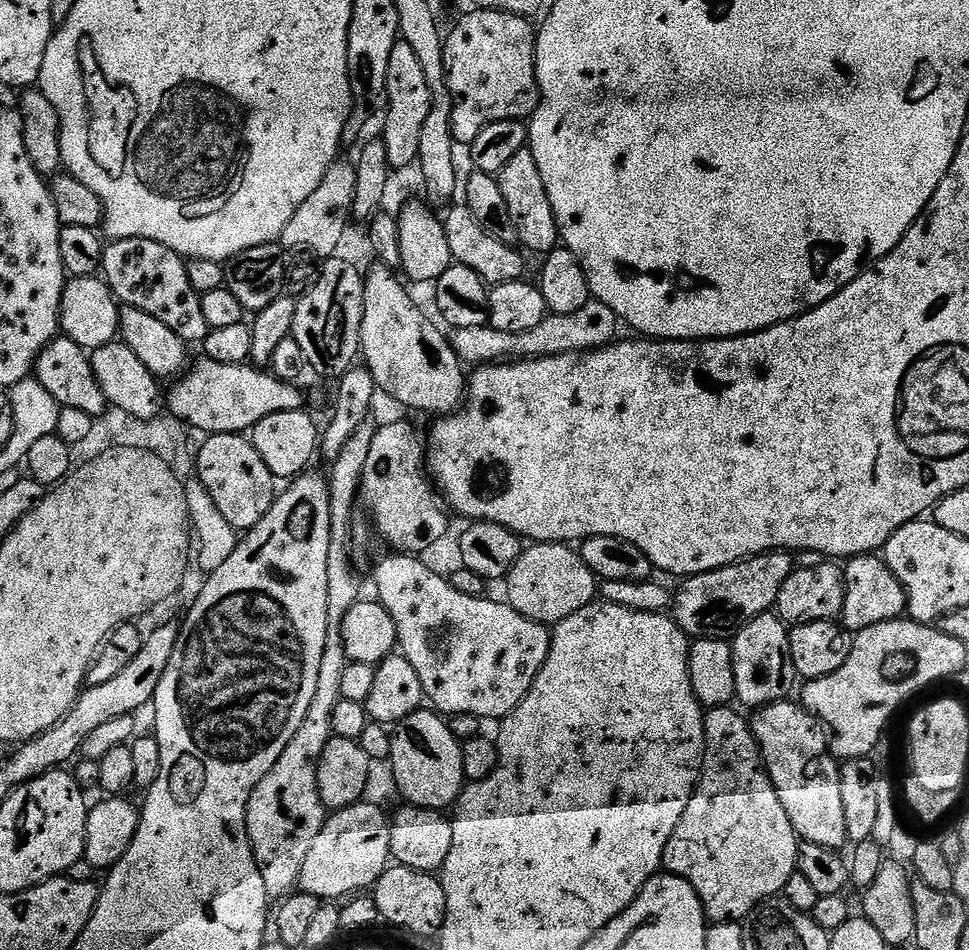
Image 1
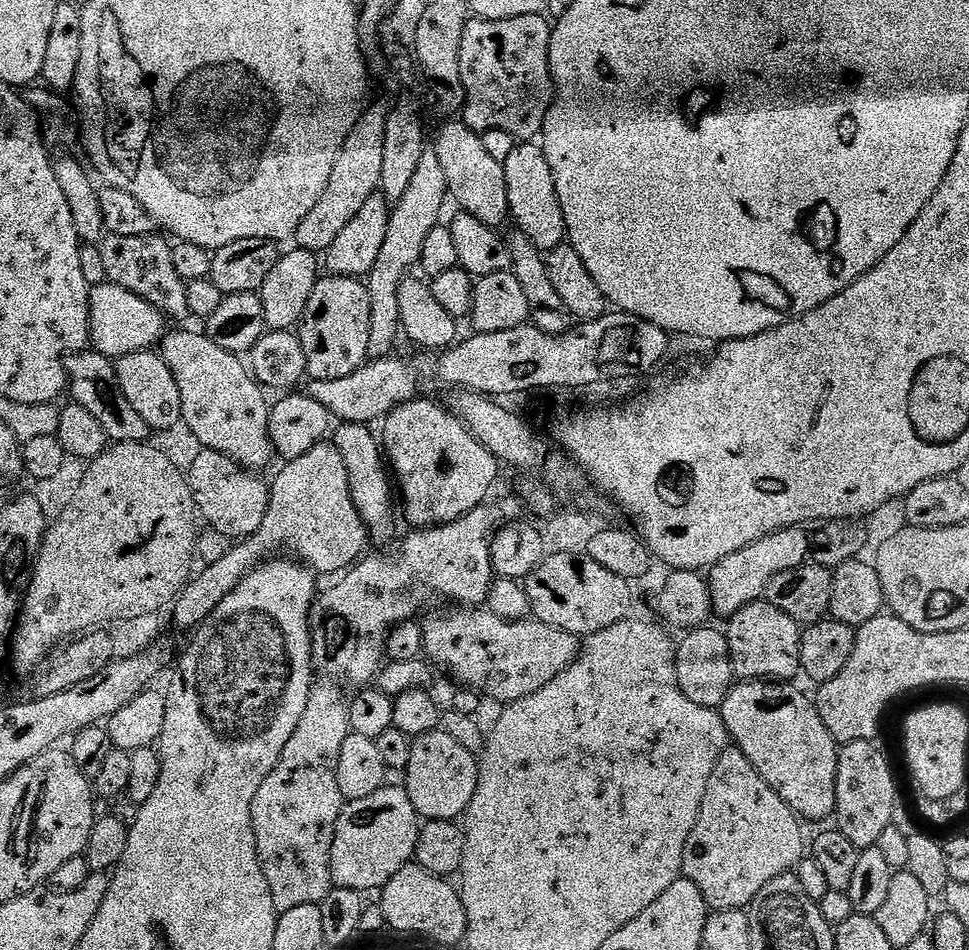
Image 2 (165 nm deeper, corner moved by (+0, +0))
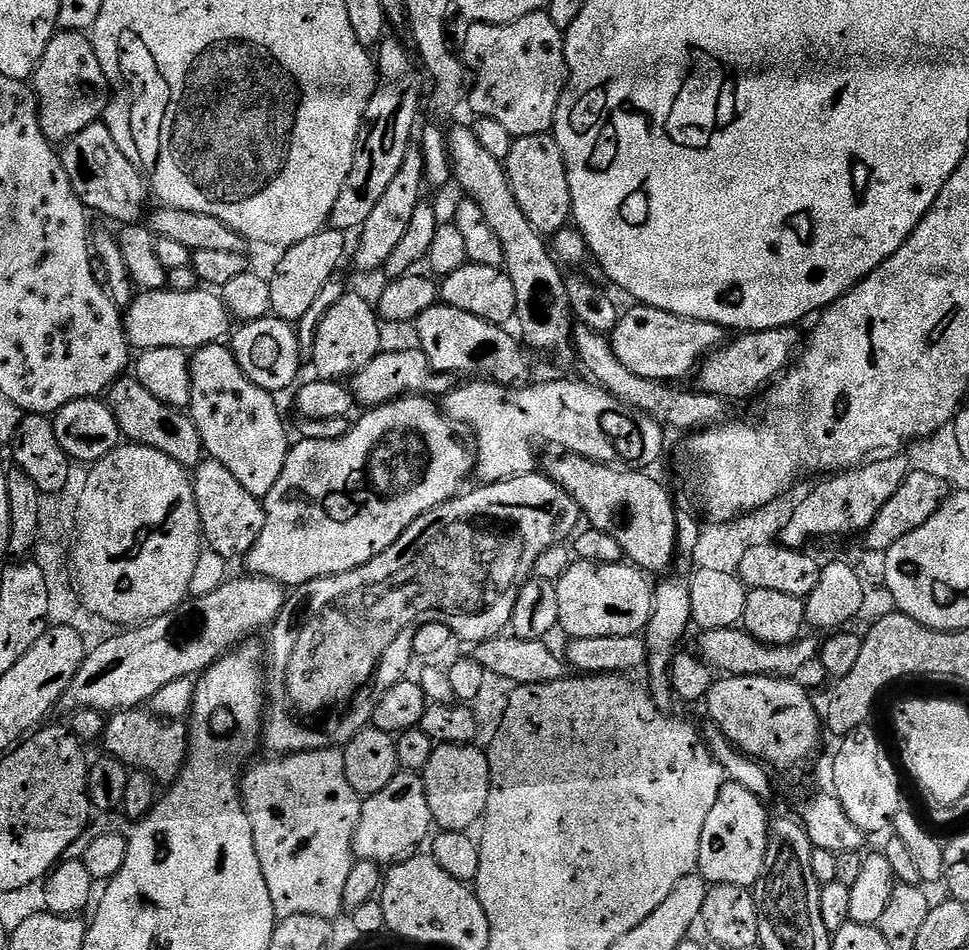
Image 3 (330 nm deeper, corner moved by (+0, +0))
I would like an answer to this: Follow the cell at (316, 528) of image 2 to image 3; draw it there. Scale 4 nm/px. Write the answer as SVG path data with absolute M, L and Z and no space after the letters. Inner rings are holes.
M406 396L390 403L382 404L377 408L365 411L364 416L349 427L347 434L341 439L299 439L298 444L293 443L288 449L286 466L282 466L282 474L278 474L278 482L274 482L274 490L270 494L262 497L266 522L262 526L262 534L258 534L258 542L254 542L252 549L248 551L246 563L247 571L254 576L265 576L274 582L283 584L285 589L295 590L301 588L303 584L314 582L318 578L327 576L341 576L344 572L354 570L382 554L422 514L442 506L447 500L452 500L461 495L465 487L464 479L473 475L476 467L476 437L475 433L467 424L458 423L456 420L445 416L443 411L437 406L437 403L429 397Z

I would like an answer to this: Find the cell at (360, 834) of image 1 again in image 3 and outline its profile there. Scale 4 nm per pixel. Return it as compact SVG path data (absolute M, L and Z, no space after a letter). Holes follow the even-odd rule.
M397 771L396 777L386 787L361 803L358 826L352 839L352 855L356 860L391 866L415 853L419 849L416 847L424 839L424 843L429 839L433 828L423 775Z

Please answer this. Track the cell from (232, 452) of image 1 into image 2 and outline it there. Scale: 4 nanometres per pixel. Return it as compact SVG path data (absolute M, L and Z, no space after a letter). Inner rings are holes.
M205 448L200 451L198 458L194 458L194 466L186 469L188 485L192 491L192 500L196 504L197 513L202 517L211 531L226 534L226 538L239 542L253 536L262 526L262 518L268 513L267 483L259 480L259 475L253 474L241 464L235 464L226 454L218 454L214 450Z

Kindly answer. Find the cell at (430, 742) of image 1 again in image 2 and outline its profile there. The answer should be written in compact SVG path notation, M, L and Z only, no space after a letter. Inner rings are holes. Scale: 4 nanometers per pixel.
M443 730L427 732L426 735L417 736L412 741L410 762L406 769L408 797L410 802L414 802L414 810L424 820L459 821L468 811L470 802L474 798L474 790L478 790L479 773L480 765L477 757L470 750L466 750L461 743L456 742L448 732Z

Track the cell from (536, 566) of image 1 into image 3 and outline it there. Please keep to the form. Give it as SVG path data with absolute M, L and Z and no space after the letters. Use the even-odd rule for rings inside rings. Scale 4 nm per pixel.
M576 560L562 578L555 581L558 594L559 627L564 628L565 637L606 638L607 636L639 636L650 622L652 613L652 589L649 577L641 569L628 562L618 564L591 564L585 560Z

